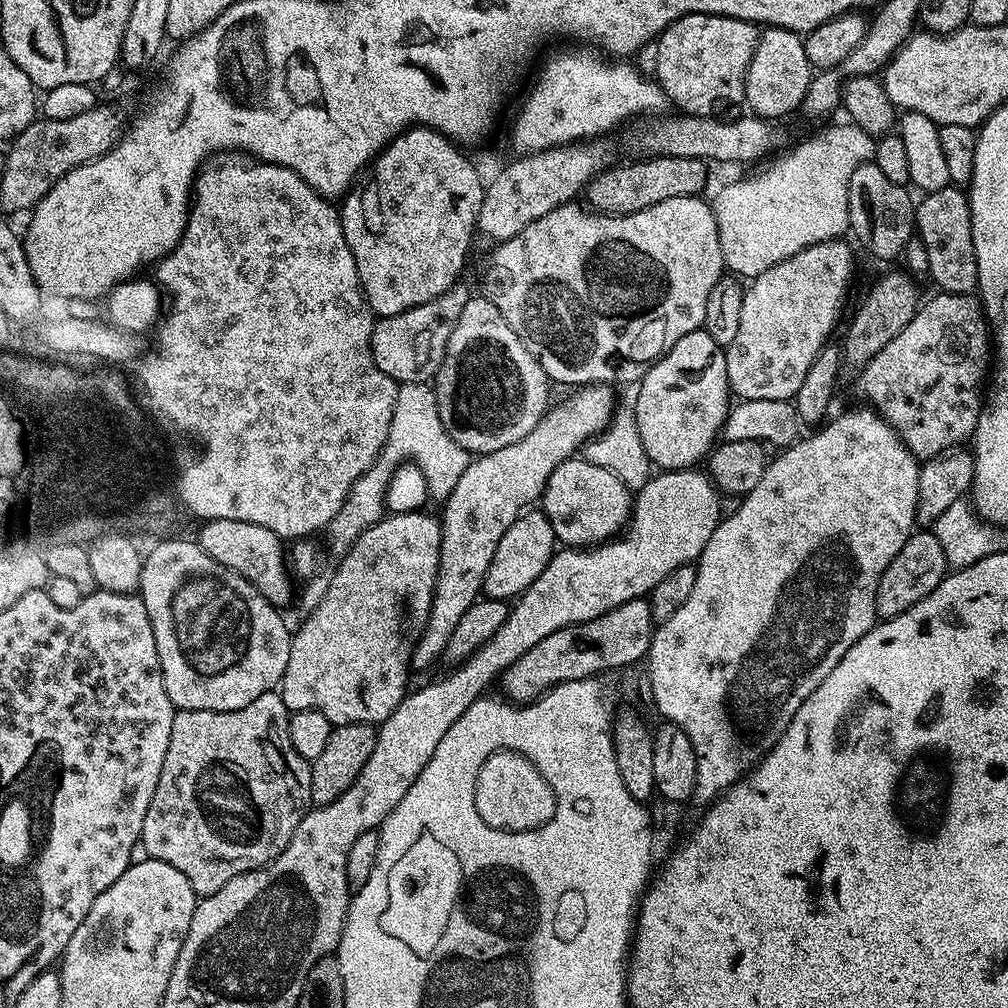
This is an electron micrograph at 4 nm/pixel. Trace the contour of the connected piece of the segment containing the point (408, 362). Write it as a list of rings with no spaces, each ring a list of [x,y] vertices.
[[[457,282],[430,302],[408,308],[402,314],[379,317],[372,326],[372,353],[378,370],[396,381],[397,385],[435,381],[444,361],[446,342],[450,342],[450,330],[454,330],[454,322],[469,299],[467,286],[464,282]]]

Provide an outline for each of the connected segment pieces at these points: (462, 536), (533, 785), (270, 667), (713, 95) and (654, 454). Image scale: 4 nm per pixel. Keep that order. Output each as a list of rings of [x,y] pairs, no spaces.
[[[586,384],[575,389],[569,400],[553,403],[544,416],[514,446],[485,452],[469,459],[458,486],[443,501],[444,516],[440,520],[442,546],[438,562],[438,578],[432,595],[432,605],[426,614],[428,620],[420,632],[420,641],[410,652],[413,669],[428,668],[448,650],[451,635],[466,610],[481,599],[486,570],[490,570],[494,550],[502,542],[502,534],[529,506],[541,499],[544,487],[562,462],[573,459],[592,437],[604,431],[612,421],[618,401],[606,384]]]
[[[492,746],[492,750],[478,764],[472,788],[484,822],[510,834],[538,832],[552,824],[560,814],[558,790],[538,762],[516,746]]]
[[[164,538],[152,553],[143,557],[144,565],[140,575],[138,594],[144,600],[144,605],[150,618],[150,626],[154,630],[154,642],[158,646],[158,658],[162,666],[162,674],[166,682],[166,694],[170,694],[173,705],[180,710],[218,710],[229,712],[230,710],[242,710],[242,706],[250,706],[254,698],[273,691],[279,685],[286,670],[286,662],[290,662],[290,646],[292,645],[292,632],[284,625],[284,620],[276,605],[271,604],[261,592],[256,589],[246,578],[242,578],[234,570],[214,562],[203,550],[199,543],[188,540],[170,540]]]
[[[695,12],[689,16],[678,18],[671,26],[664,29],[655,41],[656,73],[654,79],[664,91],[667,101],[678,107],[685,116],[723,117],[731,108],[744,104],[744,87],[746,86],[746,70],[750,58],[754,58],[754,50],[760,41],[757,25],[748,20],[739,20],[733,16],[715,16],[709,12]]]
[[[691,332],[686,334],[686,338],[678,338],[678,342],[674,342],[668,353],[651,365],[644,379],[639,381],[634,403],[638,434],[642,434],[642,446],[657,469],[671,470],[699,465],[717,443],[716,434],[720,428],[722,430],[725,427],[730,411],[730,389],[724,354],[725,349],[714,342],[708,332]]]

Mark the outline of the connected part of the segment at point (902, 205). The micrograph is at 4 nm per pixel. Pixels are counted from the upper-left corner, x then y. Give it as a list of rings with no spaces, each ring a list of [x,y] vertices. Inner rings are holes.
[[[874,162],[858,166],[854,174],[850,174],[850,186],[846,190],[846,206],[848,207],[848,227],[851,235],[860,239],[860,244],[868,252],[873,252],[880,260],[892,260],[903,253],[906,242],[914,235],[914,199],[913,193],[903,184],[890,182],[882,170]]]

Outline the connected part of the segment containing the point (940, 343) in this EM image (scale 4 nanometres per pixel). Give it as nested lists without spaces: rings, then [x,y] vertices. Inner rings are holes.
[[[958,292],[935,295],[917,307],[914,318],[904,327],[902,334],[890,338],[890,342],[886,342],[886,346],[882,346],[882,350],[878,350],[878,354],[855,373],[856,392],[864,399],[861,401],[871,405],[888,422],[920,462],[931,460],[947,448],[971,441],[978,426],[982,393],[990,372],[990,325],[979,299]]]

